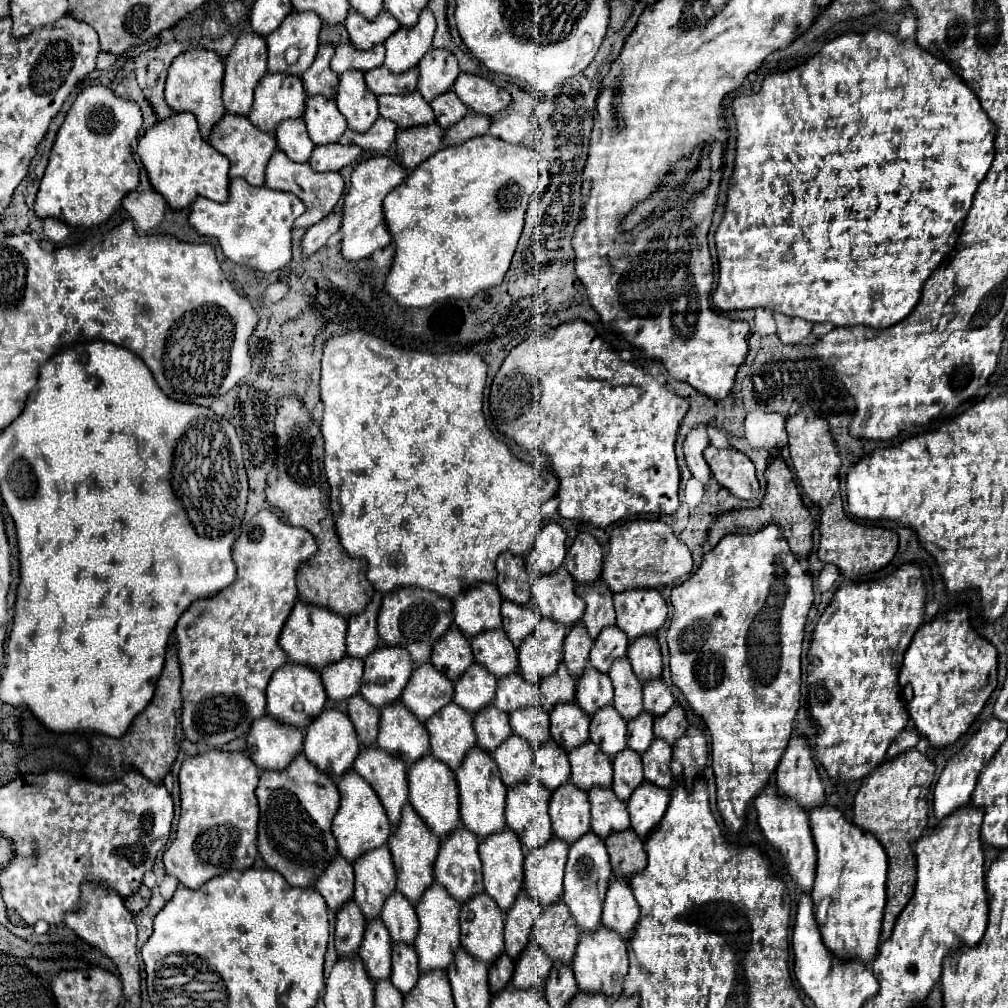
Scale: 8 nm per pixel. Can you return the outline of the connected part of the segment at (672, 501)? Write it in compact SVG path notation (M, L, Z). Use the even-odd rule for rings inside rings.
M572 318L546 334L532 334L520 342L500 366L490 388L490 416L496 428L522 448L548 454L558 476L560 516L586 520L598 528L636 514L674 514L679 508L680 472L674 454L678 426L690 404L646 374L642 366L626 362L582 318Z

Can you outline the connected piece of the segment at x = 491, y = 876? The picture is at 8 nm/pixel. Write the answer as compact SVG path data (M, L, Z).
M506 828L506 830L500 830L500 834L494 834L492 838L488 838L488 842L480 842L478 854L482 860L486 894L490 894L502 910L508 910L524 884L524 870L522 870L524 852L522 852L520 840L516 838L516 834L512 834L512 830Z

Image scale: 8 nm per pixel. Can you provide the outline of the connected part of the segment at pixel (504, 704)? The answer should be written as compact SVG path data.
M520 672L498 680L494 702L500 710L510 714L518 708L534 704L536 700L538 700L538 690L530 682L524 682L524 678L520 678Z

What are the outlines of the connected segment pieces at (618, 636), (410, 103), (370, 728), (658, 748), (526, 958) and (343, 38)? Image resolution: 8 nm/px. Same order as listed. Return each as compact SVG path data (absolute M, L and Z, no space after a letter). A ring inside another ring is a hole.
M608 626L594 640L594 646L590 650L590 666L600 672L608 672L614 660L626 656L626 650L628 636L618 626Z
M416 90L412 94L382 94L378 98L380 114L392 122L396 122L400 128L420 126L420 124L432 124L434 112L428 102L424 102L422 94Z
M354 694L352 698L348 698L348 716L356 728L360 744L364 746L376 744L380 710L376 710L376 706L368 706L368 702L360 698L360 694Z
M654 738L652 746L642 754L644 778L660 788L670 788L672 786L670 758L672 758L672 746L668 742L660 742L658 738Z
M528 942L526 950L516 958L516 968L512 974L512 986L516 988L536 988L544 986L550 974L552 962L548 962L548 954L536 946L536 942Z
M324 24L320 32L319 41L321 44L327 43L334 44L335 46L344 42L349 42L349 35L348 32L346 32L346 26L328 26Z

